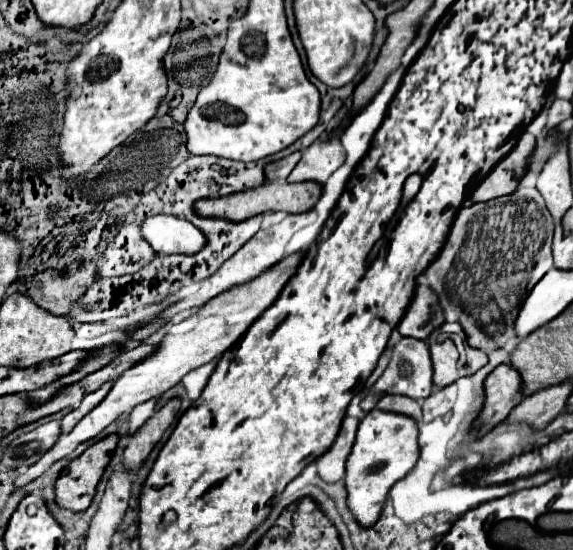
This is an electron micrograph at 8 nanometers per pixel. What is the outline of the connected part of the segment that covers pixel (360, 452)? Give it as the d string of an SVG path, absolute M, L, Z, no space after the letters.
M373 408L361 420L353 450L347 458L347 474L345 474L349 506L359 524L371 526L377 522L389 488L397 480L407 476L417 464L419 460L417 436L419 436L417 420L405 414L381 412L379 408Z

